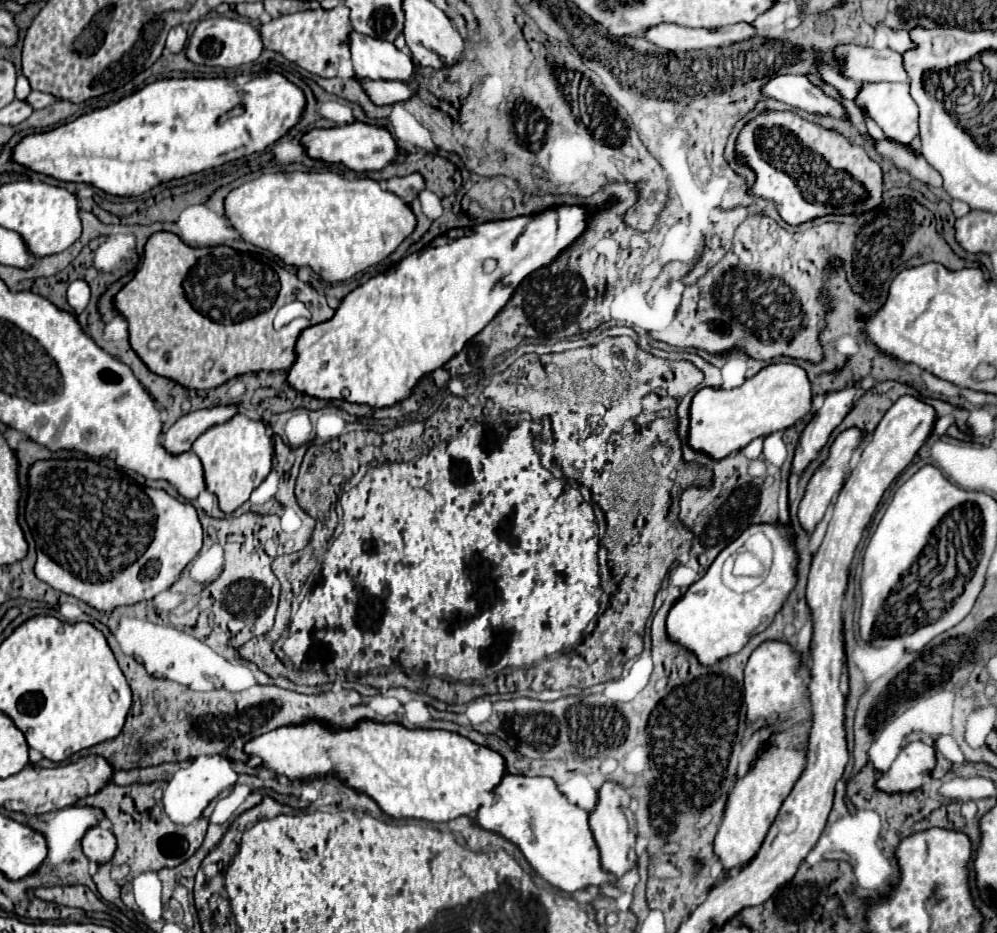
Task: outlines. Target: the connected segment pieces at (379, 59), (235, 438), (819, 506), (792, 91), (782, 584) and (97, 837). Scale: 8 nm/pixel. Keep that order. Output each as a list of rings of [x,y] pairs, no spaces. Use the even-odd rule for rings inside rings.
[[[351,30],[351,60],[357,78],[369,80],[409,80],[413,78],[413,60],[391,42],[375,40]]]
[[[235,414],[231,420],[211,426],[193,442],[191,450],[199,456],[203,464],[203,478],[207,490],[219,498],[219,506],[227,514],[247,502],[249,494],[271,472],[273,442],[267,436],[265,424],[259,420],[251,420],[243,414]]]
[[[847,428],[843,430],[835,442],[831,444],[829,448],[829,456],[825,458],[825,462],[813,472],[813,476],[809,478],[807,482],[807,488],[805,488],[805,494],[803,494],[803,500],[799,504],[799,512],[797,512],[797,518],[799,518],[799,524],[801,528],[811,536],[817,528],[817,524],[823,520],[827,508],[831,506],[835,494],[839,492],[839,488],[843,488],[843,480],[845,480],[845,472],[849,468],[849,462],[851,462],[851,456],[855,454],[855,450],[859,448],[861,444],[861,438],[863,438],[863,430],[859,428]]]
[[[793,74],[775,76],[763,86],[763,94],[789,104],[791,108],[797,108],[815,116],[831,116],[837,120],[849,120],[843,104],[827,96],[807,76],[793,76]]]
[[[779,524],[749,526],[671,608],[667,618],[669,638],[693,650],[703,664],[715,664],[717,660],[739,652],[751,636],[763,632],[771,624],[783,600],[793,590],[797,580],[793,568],[795,560],[797,554],[791,526],[785,526],[785,534]],[[733,578],[745,578],[745,582],[733,584]]]
[[[105,824],[91,828],[83,838],[83,852],[95,864],[107,864],[107,860],[111,860],[111,856],[115,854],[115,848],[117,840]]]

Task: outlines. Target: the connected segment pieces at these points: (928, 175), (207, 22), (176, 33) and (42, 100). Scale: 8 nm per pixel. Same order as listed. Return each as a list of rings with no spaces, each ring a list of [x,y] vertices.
[[[883,138],[883,140],[871,140],[873,146],[875,146],[875,152],[883,158],[883,160],[889,160],[893,162],[899,170],[911,174],[913,178],[921,180],[923,184],[929,184],[929,186],[943,186],[943,178],[939,176],[939,172],[927,164],[927,160],[917,154],[913,148],[909,148],[907,144],[901,144],[901,142],[893,142],[889,138]]]
[[[211,16],[205,18],[197,24],[193,30],[187,48],[185,48],[185,58],[193,64],[203,64],[203,66],[221,66],[221,68],[235,68],[241,64],[255,62],[263,50],[261,36],[259,32],[249,24],[249,22],[239,22],[231,20],[225,16]]]
[[[175,26],[175,28],[171,28],[171,32],[167,36],[165,48],[169,48],[171,52],[181,52],[185,48],[185,42],[187,42],[185,28],[183,26]]]
[[[31,92],[27,98],[25,98],[27,104],[31,104],[33,110],[41,110],[45,106],[49,106],[51,102],[55,102],[55,98],[51,94],[43,94],[43,92]]]

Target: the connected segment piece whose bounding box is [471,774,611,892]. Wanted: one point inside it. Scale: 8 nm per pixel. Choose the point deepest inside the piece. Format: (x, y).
(554, 836)

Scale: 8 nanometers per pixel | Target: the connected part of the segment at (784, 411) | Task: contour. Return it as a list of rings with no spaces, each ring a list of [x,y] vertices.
[[[771,364],[733,390],[701,388],[691,402],[689,444],[715,460],[745,448],[751,440],[795,426],[813,406],[813,390],[797,364]]]

